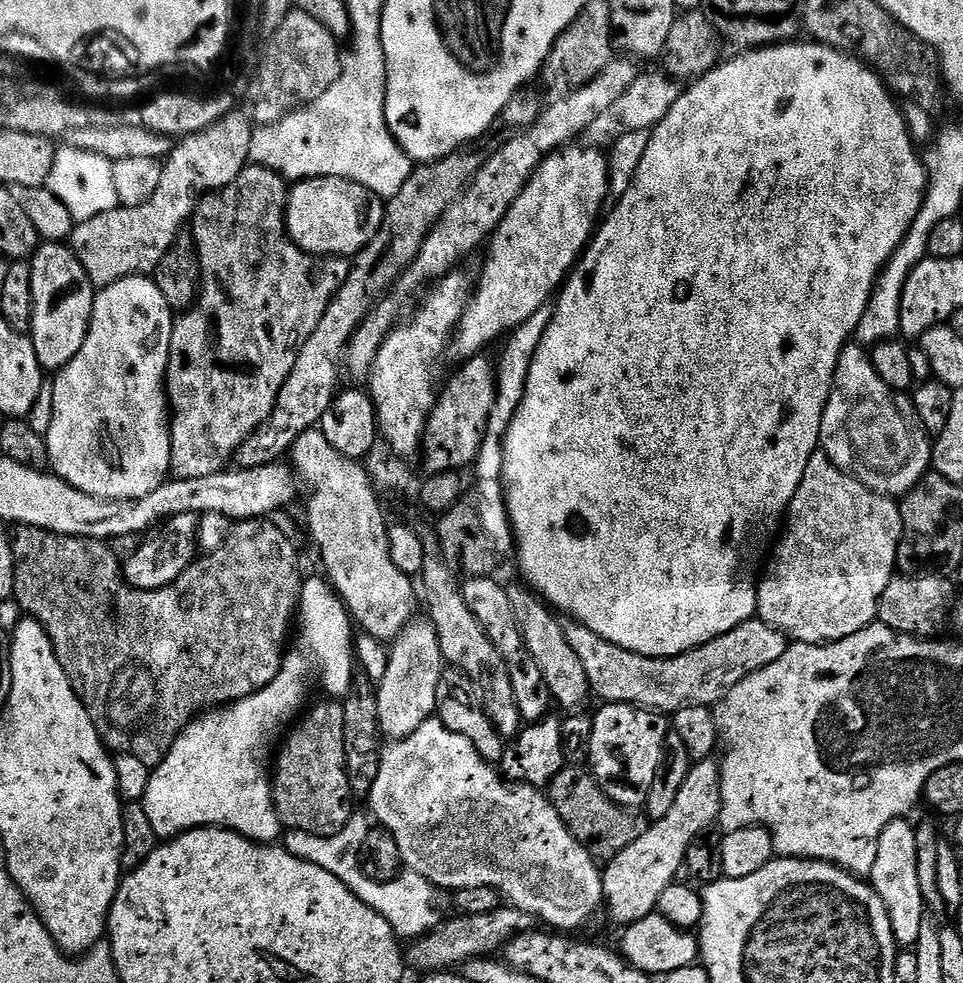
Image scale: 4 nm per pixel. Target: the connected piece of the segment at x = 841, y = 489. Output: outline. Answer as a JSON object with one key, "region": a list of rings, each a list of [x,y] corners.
{"region":[[[818,450],[810,458],[810,462],[806,466],[806,474],[802,474],[802,482],[790,502],[786,519],[782,524],[782,535],[771,553],[766,575],[759,581],[756,589],[756,616],[761,620],[765,620],[770,626],[780,629],[788,637],[789,641],[798,644],[833,644],[836,640],[850,638],[850,634],[858,634],[858,630],[867,628],[869,624],[877,619],[878,602],[882,598],[882,594],[886,594],[886,586],[890,586],[893,576],[897,575],[896,560],[898,561],[900,556],[900,539],[903,533],[904,523],[900,513],[900,504],[893,497],[884,496],[882,493],[866,487],[860,481],[859,475],[838,467],[827,453],[823,450]]]}

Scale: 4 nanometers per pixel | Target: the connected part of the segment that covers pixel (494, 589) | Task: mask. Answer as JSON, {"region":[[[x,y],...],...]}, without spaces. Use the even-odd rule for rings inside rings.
{"region":[[[473,576],[463,581],[466,606],[474,610],[474,618],[482,622],[482,630],[494,642],[494,650],[502,654],[508,667],[512,690],[511,699],[516,699],[516,708],[520,711],[519,719],[524,722],[535,722],[549,715],[554,701],[546,686],[546,678],[542,678],[542,670],[538,670],[538,662],[530,658],[530,650],[526,650],[526,642],[522,638],[522,630],[514,618],[514,610],[510,606],[508,588],[499,584],[499,579],[491,576]]]}

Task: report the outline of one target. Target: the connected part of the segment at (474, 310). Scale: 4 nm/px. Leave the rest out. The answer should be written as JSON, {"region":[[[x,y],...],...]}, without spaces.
{"region":[[[565,146],[555,151],[536,167],[536,173],[487,241],[488,257],[484,260],[484,269],[480,272],[480,280],[478,276],[475,281],[472,299],[464,307],[460,325],[456,327],[456,335],[450,345],[450,356],[456,362],[481,355],[491,340],[498,339],[500,335],[503,337],[519,324],[526,323],[543,304],[549,303],[548,295],[552,291],[555,293],[567,281],[576,261],[583,256],[605,211],[604,203],[610,200],[608,156],[600,153],[603,151],[596,146],[576,147]]]}

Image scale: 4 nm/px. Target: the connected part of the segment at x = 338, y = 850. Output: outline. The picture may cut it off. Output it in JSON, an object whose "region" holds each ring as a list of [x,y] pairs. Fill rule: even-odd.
{"region":[[[348,820],[346,826],[342,826],[342,830],[338,830],[338,834],[333,836],[285,831],[282,836],[283,847],[306,862],[322,866],[322,870],[330,870],[330,874],[334,874],[334,878],[346,885],[359,900],[366,902],[378,914],[382,914],[382,918],[390,922],[401,941],[411,942],[435,930],[442,923],[440,908],[436,905],[437,886],[422,874],[407,870],[401,871],[395,880],[385,884],[367,876],[362,867],[362,831],[360,832],[358,820]]]}

